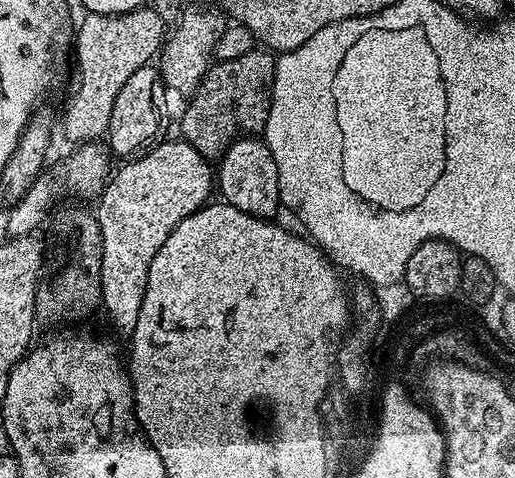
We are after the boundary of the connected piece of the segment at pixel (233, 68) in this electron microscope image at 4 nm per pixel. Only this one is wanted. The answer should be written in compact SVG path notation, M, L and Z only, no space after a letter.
M253 48L242 54L239 58L232 58L213 63L200 87L188 106L185 108L180 120L181 137L188 144L194 146L207 160L214 160L222 156L225 150L242 135L253 135L262 132L268 110L271 104L273 74L275 72L275 55L264 48Z

